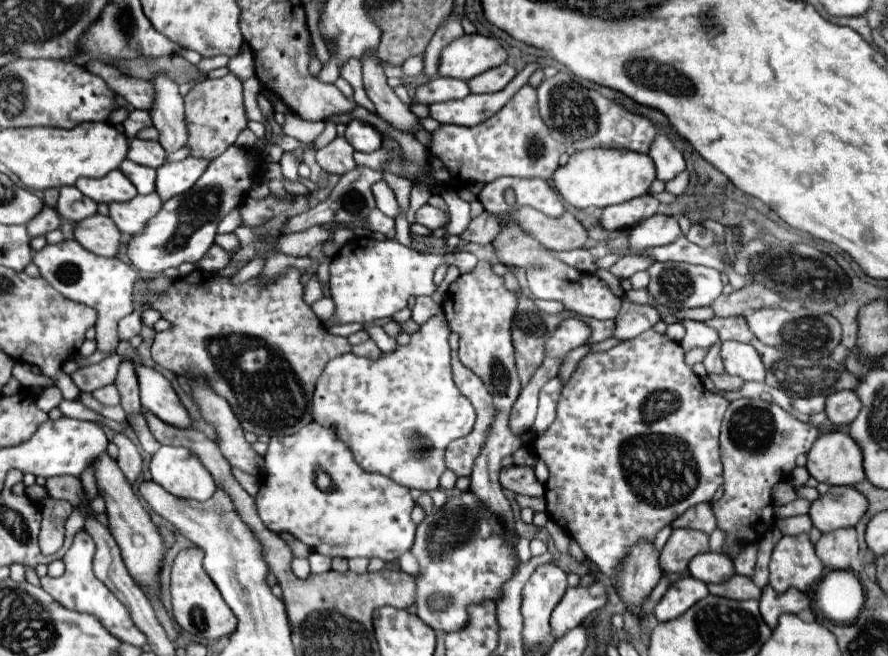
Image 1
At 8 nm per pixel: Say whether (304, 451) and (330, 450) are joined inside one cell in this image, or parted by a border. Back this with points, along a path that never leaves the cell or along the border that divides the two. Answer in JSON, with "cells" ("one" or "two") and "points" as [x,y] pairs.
{"cells":"one","points":[[328,448]]}

